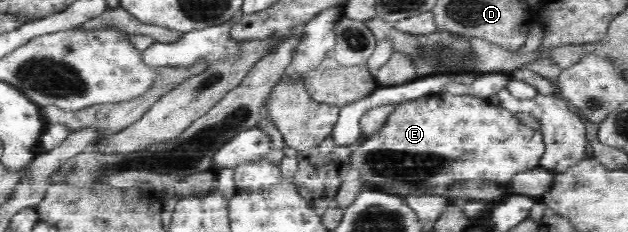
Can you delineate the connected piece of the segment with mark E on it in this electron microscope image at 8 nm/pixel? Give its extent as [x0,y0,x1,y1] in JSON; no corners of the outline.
[351,93,545,197]

